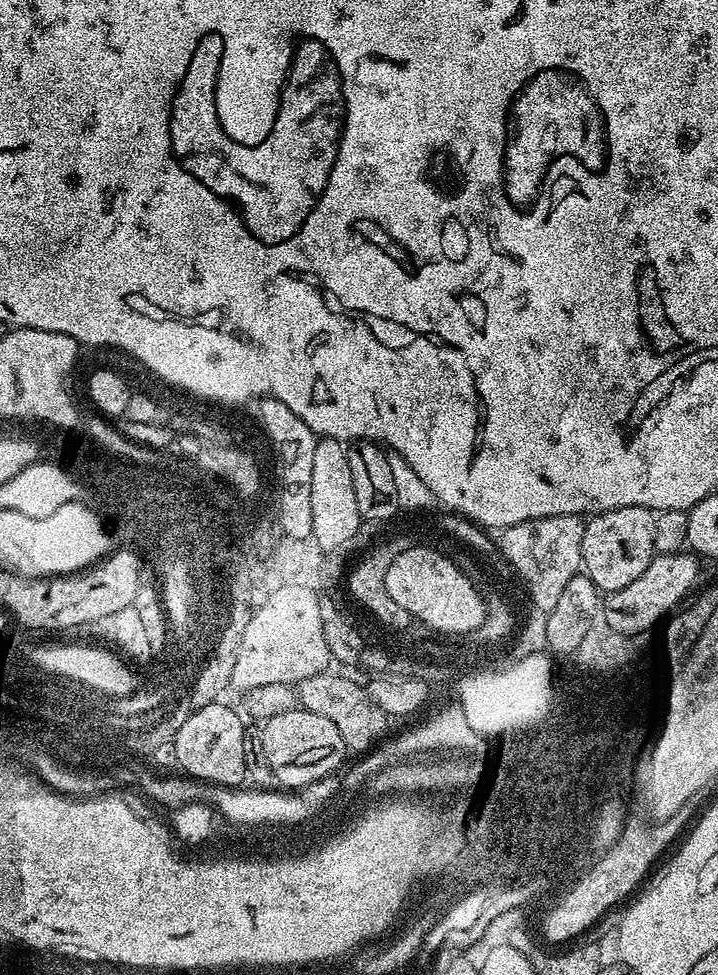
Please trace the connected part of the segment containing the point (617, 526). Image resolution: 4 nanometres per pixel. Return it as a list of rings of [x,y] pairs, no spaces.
[[[626,506],[599,512],[585,523],[582,534],[582,558],[584,559],[582,568],[601,593],[615,594],[622,591],[650,566],[656,552],[655,521],[656,517],[652,509]]]

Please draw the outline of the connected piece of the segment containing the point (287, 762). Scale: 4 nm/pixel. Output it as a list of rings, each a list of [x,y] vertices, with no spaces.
[[[297,706],[286,713],[278,713],[276,716],[269,716],[263,721],[264,729],[260,732],[260,748],[264,751],[264,760],[268,763],[270,771],[276,775],[275,782],[281,789],[298,789],[308,783],[318,782],[324,776],[337,771],[339,764],[344,760],[346,747],[341,734],[330,719],[322,714],[312,713],[310,709]]]

